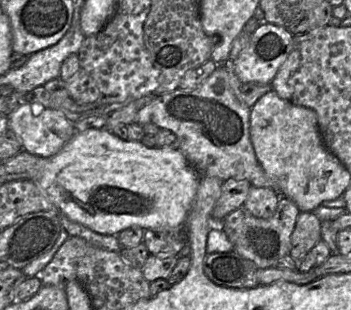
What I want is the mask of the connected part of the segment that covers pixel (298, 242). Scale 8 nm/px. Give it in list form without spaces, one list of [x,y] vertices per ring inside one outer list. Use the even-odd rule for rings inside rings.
[[[300,212],[291,236],[290,256],[298,259],[321,240],[321,221],[312,212]]]

